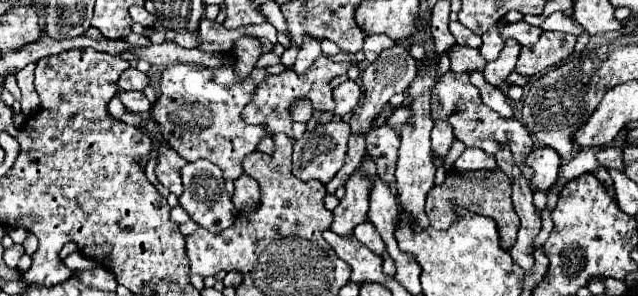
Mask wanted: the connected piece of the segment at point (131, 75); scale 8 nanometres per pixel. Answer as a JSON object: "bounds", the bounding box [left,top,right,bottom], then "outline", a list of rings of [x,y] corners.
{"bounds":[119,67,149,91],"outline":[[[129,67],[119,79],[119,89],[125,89],[125,91],[131,91],[131,89],[133,91],[143,91],[147,85],[149,85],[147,73],[141,73],[133,67]]]}

